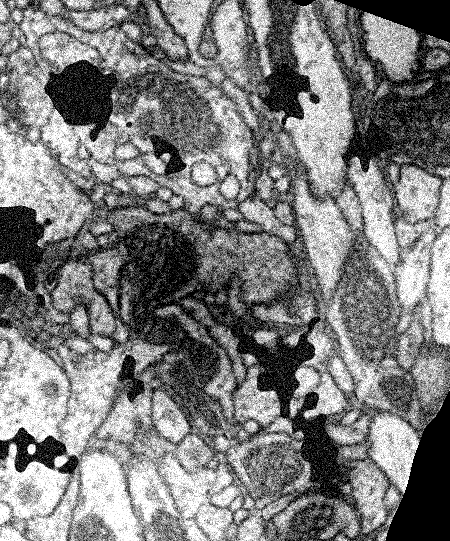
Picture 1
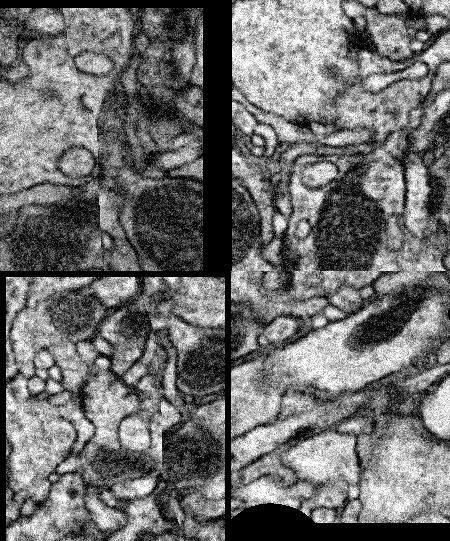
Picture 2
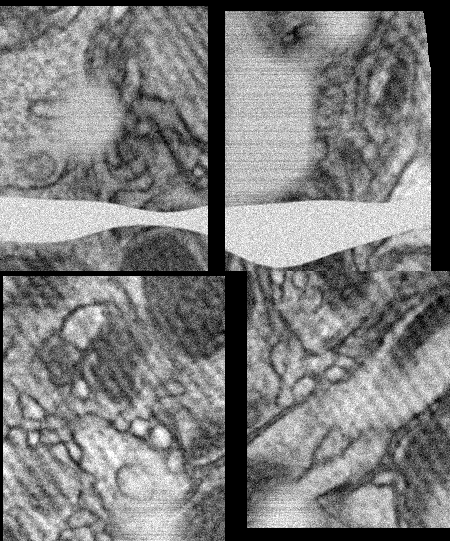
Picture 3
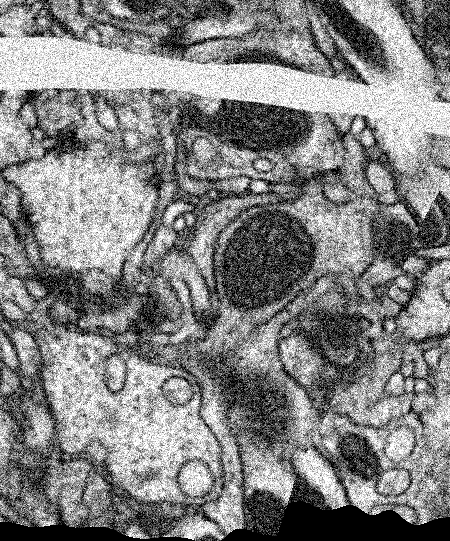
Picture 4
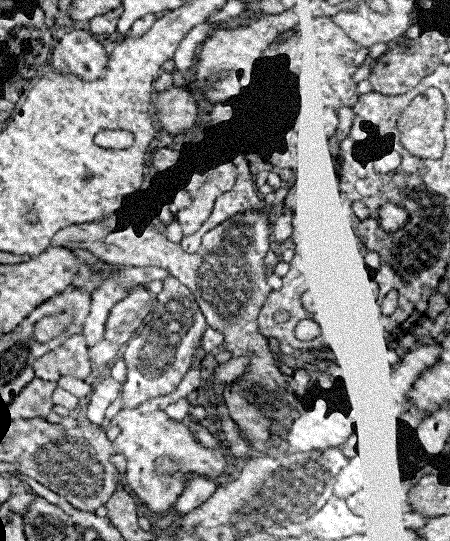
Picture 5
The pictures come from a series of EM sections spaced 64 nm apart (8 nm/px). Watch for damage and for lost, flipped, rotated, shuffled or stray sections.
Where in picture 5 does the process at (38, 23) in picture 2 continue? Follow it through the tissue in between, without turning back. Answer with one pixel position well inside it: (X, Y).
(80, 52)

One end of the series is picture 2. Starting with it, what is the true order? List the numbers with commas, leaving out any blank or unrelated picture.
2, 4, 3, 1, 5

